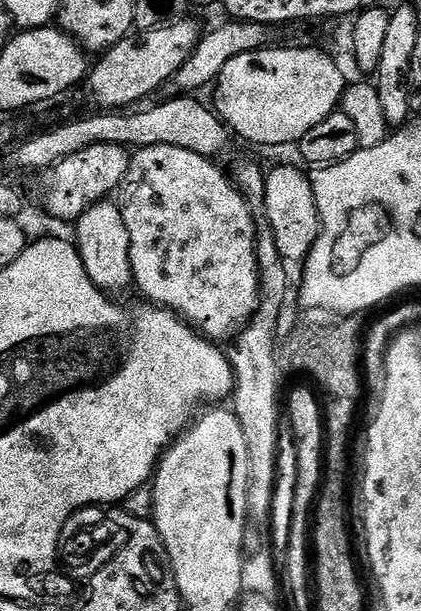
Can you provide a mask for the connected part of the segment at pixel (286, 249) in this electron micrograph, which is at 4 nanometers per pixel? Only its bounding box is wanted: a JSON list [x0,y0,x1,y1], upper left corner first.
[264,164,320,262]

